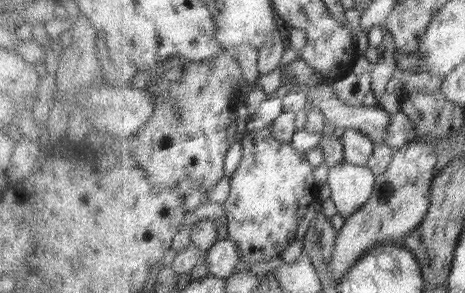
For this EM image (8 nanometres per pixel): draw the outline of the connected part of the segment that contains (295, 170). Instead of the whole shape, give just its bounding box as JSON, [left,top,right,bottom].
[225,127,318,266]

